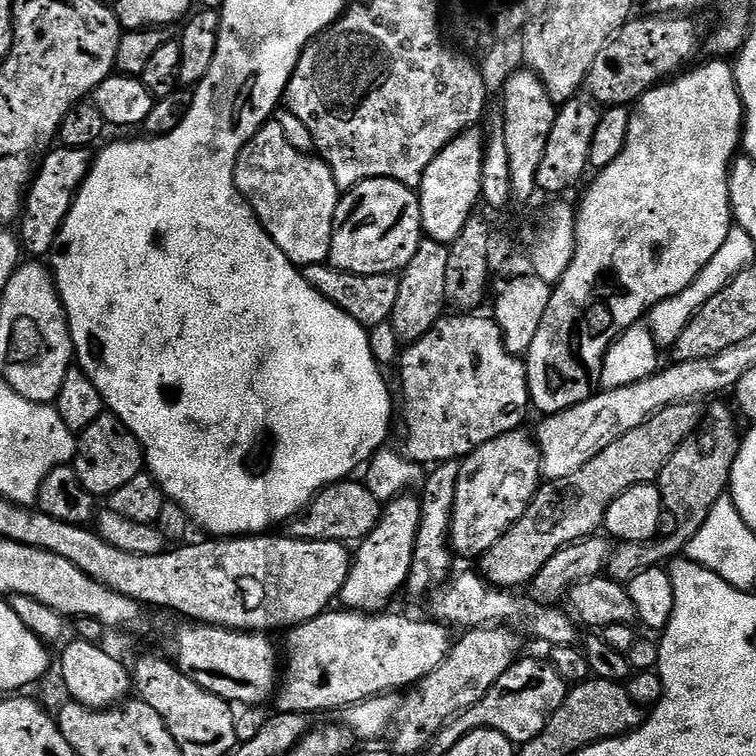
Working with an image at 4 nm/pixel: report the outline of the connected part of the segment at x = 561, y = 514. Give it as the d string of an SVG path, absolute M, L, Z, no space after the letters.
M699 403L671 404L658 410L642 426L638 426L634 430L622 434L622 438L610 442L610 446L606 446L606 450L594 454L594 458L590 458L590 462L586 462L586 466L574 470L574 474L566 474L566 478L541 483L536 490L536 496L529 502L528 509L522 514L522 518L518 518L518 522L514 522L510 526L510 530L506 530L506 534L502 534L502 538L498 538L498 542L494 542L494 546L490 546L490 550L479 557L478 571L480 575L493 588L520 590L523 584L524 587L531 585L538 570L542 570L542 566L546 566L546 562L550 562L550 558L554 558L554 554L558 554L558 550L562 550L567 544L585 540L587 536L601 531L606 518L606 510L610 510L614 498L618 498L623 492L639 484L659 481L662 466L666 466L666 462L670 462L670 454L674 454L674 450L678 450L678 446L682 446L682 442L695 433L701 419L702 408Z

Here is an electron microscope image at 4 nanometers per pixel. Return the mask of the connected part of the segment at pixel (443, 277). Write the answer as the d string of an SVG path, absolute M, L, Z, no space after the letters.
M425 238L420 241L418 254L410 258L400 276L398 302L394 302L391 326L404 342L421 340L445 315L444 304L448 299L448 267L450 266L449 245Z

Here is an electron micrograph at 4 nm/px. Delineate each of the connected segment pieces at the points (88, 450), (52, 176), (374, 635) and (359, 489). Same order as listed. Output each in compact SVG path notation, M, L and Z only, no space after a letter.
M105 414L90 422L90 426L79 433L74 467L82 486L93 498L107 498L114 490L126 486L130 478L145 471L146 461L135 434L117 416Z
M56 146L44 153L32 182L28 185L22 215L18 221L18 239L23 251L32 255L29 257L44 258L51 253L58 238L58 230L62 230L62 222L66 222L66 214L70 214L72 197L88 177L93 159L93 153L87 148Z
M329 610L314 617L313 620L307 620L304 624L297 624L295 628L287 633L288 636L288 665L282 668L282 683L279 685L278 691L274 696L274 706L276 712L299 712L301 714L313 714L312 712L336 712L354 706L358 702L362 702L366 698L374 698L375 696L383 696L385 694L395 693L396 688L411 689L413 686L419 685L424 677L429 676L434 670L438 670L438 666L442 666L442 662L448 657L448 652L454 643L454 636L447 632L449 629L443 623L437 622L435 619L428 620L411 620L408 616L388 616L389 614L369 614L367 612L354 612L351 610Z
M359 479L339 480L328 488L323 488L313 500L304 507L304 511L290 521L291 535L298 540L333 540L345 546L359 542L378 526L382 501L374 498L370 490Z

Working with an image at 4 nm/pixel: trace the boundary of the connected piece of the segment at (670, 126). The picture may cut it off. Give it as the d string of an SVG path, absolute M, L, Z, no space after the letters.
M712 58L709 61L709 64L704 64L701 68L693 67L667 82L657 84L655 88L651 88L635 104L631 105L628 114L628 133L626 142L622 146L622 154L618 154L618 158L614 158L614 162L610 162L610 166L599 169L595 173L596 181L589 186L584 201L578 204L574 258L570 262L566 274L562 274L560 281L553 287L550 306L546 306L542 326L538 326L538 334L534 334L534 342L530 342L526 353L530 404L535 411L537 408L540 414L565 412L589 400L600 388L600 376L604 373L604 359L616 339L630 326L641 323L651 313L655 304L686 290L686 286L690 286L690 282L694 282L694 278L698 278L702 266L706 266L706 262L710 262L710 258L714 258L714 254L718 254L722 242L726 242L726 234L730 234L730 230L734 226L730 169L732 161L741 151L744 108L736 85L733 65L720 58Z

